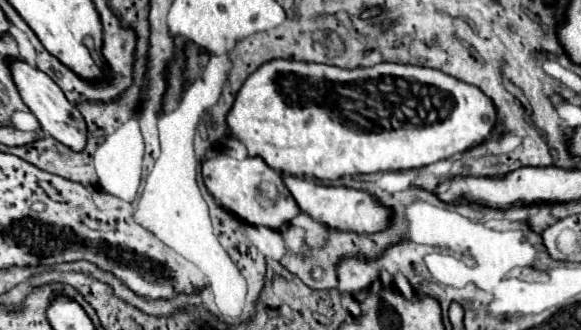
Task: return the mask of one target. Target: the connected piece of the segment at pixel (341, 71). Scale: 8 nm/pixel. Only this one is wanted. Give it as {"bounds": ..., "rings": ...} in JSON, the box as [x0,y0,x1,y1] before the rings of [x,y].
{"bounds":[227,60,493,180],"rings":[[[271,60],[259,66],[239,88],[235,94],[235,102],[231,110],[227,112],[227,128],[233,138],[243,142],[247,146],[249,156],[261,156],[267,166],[273,170],[279,170],[283,174],[293,174],[293,176],[313,176],[319,180],[339,180],[345,174],[371,174],[371,172],[383,172],[383,170],[411,170],[411,168],[421,168],[445,158],[451,158],[455,154],[461,154],[473,146],[479,146],[481,140],[485,140],[493,132],[493,102],[481,94],[475,86],[469,86],[441,70],[433,68],[423,68],[423,66],[413,66],[413,64],[395,64],[395,62],[381,62],[375,66],[367,68],[339,68],[339,66],[329,66],[329,64],[317,64],[317,62],[299,62],[299,60]]]}

